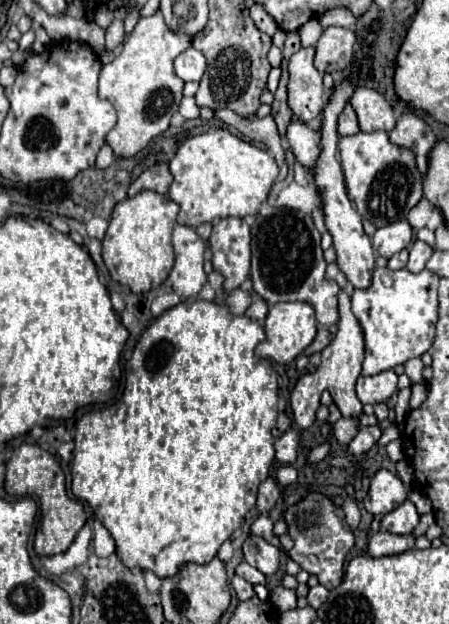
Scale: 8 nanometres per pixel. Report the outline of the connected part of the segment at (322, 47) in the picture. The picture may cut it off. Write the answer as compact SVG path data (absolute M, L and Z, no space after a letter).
M326 28L316 44L314 66L318 68L318 72L342 72L352 62L354 42L356 36L348 28Z

